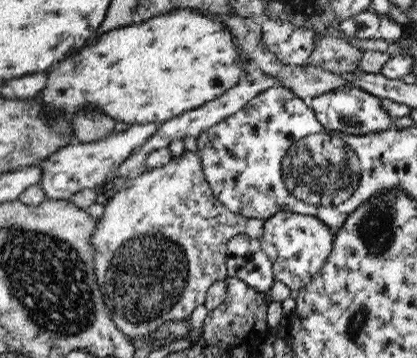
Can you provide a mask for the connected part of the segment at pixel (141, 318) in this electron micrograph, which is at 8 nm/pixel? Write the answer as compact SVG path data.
M185 150L179 156L172 156L169 165L159 169L146 171L141 175L133 176L133 178L122 179L122 188L120 188L113 197L108 200L105 205L101 218L98 218L96 227L94 228L92 237L92 245L94 246L94 269L96 281L101 291L105 306L112 321L116 327L127 337L136 338L137 336L147 336L149 332L159 330L163 324L175 322L175 320L187 320L191 314L199 306L204 304L206 292L209 287L217 280L222 280L228 276L226 267L226 250L227 242L239 234L245 233L247 218L241 217L235 212L231 212L224 204L218 202L211 190L210 184L203 173L203 165L201 165L198 153Z

